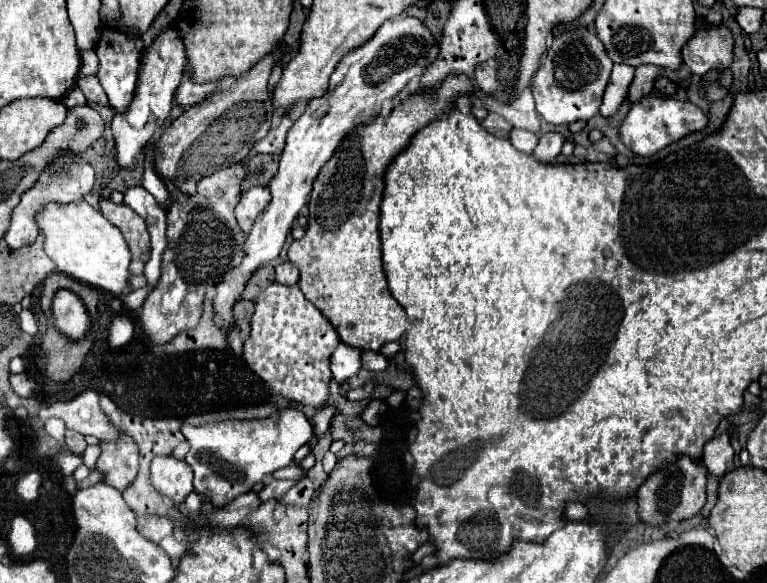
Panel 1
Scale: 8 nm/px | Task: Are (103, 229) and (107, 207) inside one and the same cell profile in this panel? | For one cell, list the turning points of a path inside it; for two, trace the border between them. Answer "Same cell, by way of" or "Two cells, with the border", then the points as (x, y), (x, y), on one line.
Two cells, with the border (99, 209), (102, 215), (122, 232), (127, 246), (130, 248), (130, 253), (132, 254), (129, 266), (131, 274)

